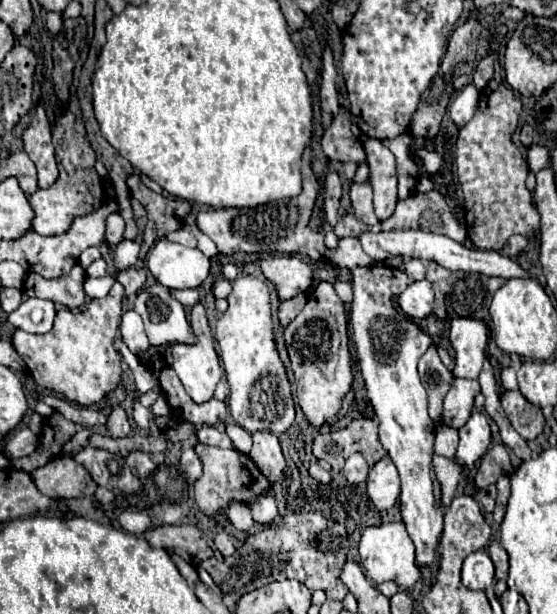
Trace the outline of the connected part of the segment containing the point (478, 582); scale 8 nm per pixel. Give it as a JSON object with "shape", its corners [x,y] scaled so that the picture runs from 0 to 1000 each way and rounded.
{"shape":[[[873,894],[851,897],[833,910],[829,950],[840,959],[876,959],[887,950],[887,917]]]}

